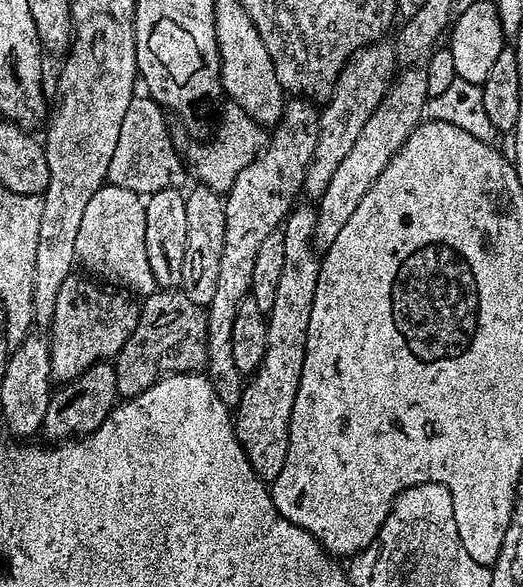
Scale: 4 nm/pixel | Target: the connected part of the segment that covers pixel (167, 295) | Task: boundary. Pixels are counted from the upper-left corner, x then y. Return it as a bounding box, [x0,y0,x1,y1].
[113,288,209,399]

